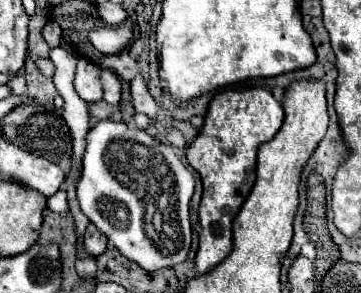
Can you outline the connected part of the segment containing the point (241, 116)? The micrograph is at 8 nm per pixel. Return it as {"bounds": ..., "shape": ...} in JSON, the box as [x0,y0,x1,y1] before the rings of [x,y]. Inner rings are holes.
{"bounds":[187,87,281,273],"shape":[[[261,87],[227,89],[213,97],[203,129],[187,149],[187,161],[203,181],[203,197],[199,205],[201,233],[195,257],[199,273],[209,273],[231,253],[231,223],[255,183],[257,149],[261,143],[273,139],[281,125],[281,103]]]}

